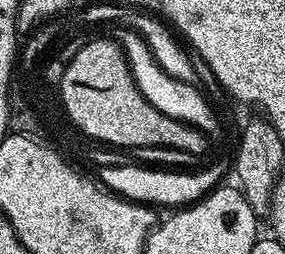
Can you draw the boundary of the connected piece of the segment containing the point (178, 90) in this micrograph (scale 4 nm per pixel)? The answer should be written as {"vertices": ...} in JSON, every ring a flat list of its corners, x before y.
{"vertices":[[124,27,120,30,122,31,116,35,117,42,124,50,128,67,131,69,139,91,146,97,150,105,154,105,156,109,161,110,168,117,174,117,175,120,182,120,184,123,198,128,210,139,215,139,220,133,220,123,205,97,197,90,198,87,195,84,174,78,162,70,149,46,145,43,145,39,135,29]]}

